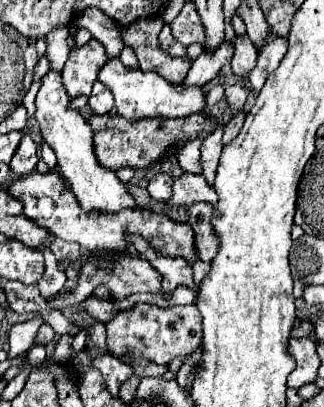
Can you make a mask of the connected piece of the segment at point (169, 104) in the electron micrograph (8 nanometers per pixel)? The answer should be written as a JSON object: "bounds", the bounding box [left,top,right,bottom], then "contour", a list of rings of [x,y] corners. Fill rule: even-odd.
{"bounds":[99,57,205,121],"contour":[[[109,57],[107,63],[101,65],[99,81],[105,83],[105,87],[109,87],[109,91],[115,95],[117,113],[135,121],[147,117],[185,117],[191,113],[199,113],[205,107],[205,93],[199,87],[173,87],[159,75],[125,67],[117,57]]]}

